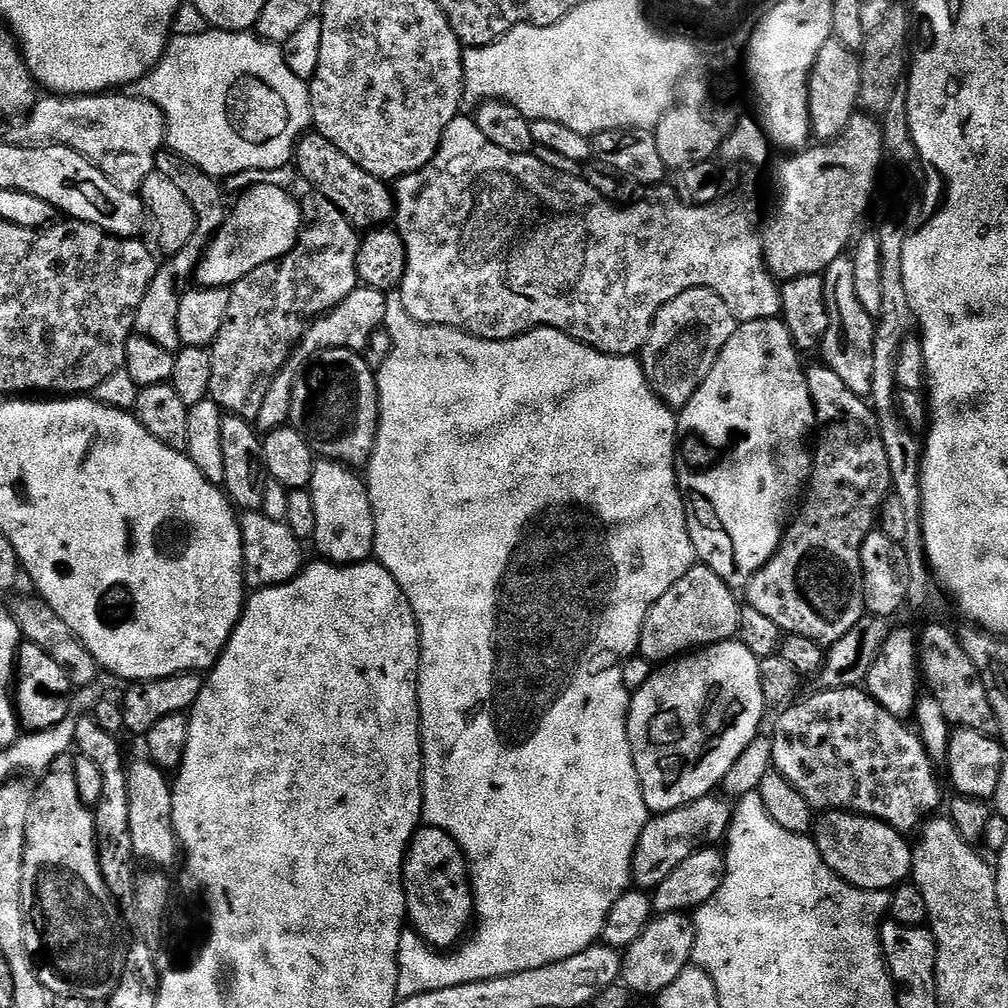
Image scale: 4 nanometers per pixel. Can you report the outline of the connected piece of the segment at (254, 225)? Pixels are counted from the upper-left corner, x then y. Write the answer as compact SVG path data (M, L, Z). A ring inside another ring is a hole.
M257 182L240 196L236 205L224 217L224 225L207 241L208 249L199 257L194 269L197 285L206 288L231 289L232 285L246 278L258 266L282 260L300 243L304 216L300 212L301 201L292 197L286 188Z

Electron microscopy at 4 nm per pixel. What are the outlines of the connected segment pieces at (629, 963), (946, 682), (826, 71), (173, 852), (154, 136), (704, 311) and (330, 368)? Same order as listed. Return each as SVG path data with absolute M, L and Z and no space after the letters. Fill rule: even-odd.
M665 912L657 915L651 924L646 926L642 938L634 946L623 949L620 962L620 980L623 987L637 997L659 996L684 968L689 967L694 942L696 941L696 921L691 915L682 912Z
M932 624L924 632L924 640L928 645L924 648L924 676L928 679L927 691L936 698L946 714L948 723L953 726L995 733L994 710L990 710L990 698L986 698L986 686L982 686L982 678L962 650L959 635L940 624Z
M828 40L818 50L808 74L808 98L806 107L812 119L812 136L827 142L842 134L846 122L856 115L860 102L860 62L857 53L846 47L841 40Z
M151 759L136 760L127 765L128 789L130 790L130 834L134 837L134 850L141 861L148 864L157 864L157 869L168 870L172 863L179 861L182 856L180 837L176 834L174 820L174 798L172 797L172 784L167 780L165 769L153 764Z
M44 94L19 121L11 139L16 142L61 144L98 166L122 190L139 193L142 182L156 171L156 155L165 147L164 111L138 94L62 96Z
M691 288L666 302L666 306L658 310L648 341L638 356L648 384L659 400L673 410L685 408L690 398L694 398L698 386L706 382L706 374L714 370L722 346L730 342L737 327L738 323L722 297L709 288Z
M322 350L308 362L308 371L298 378L298 386L294 386L290 424L293 428L306 429L306 439L317 457L349 466L367 465L380 425L376 372L359 352L338 355L334 350Z

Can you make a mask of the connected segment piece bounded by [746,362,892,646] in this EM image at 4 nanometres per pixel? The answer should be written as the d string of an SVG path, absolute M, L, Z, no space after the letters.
M816 362L812 369L809 367L806 375L812 405L816 408L812 475L798 515L787 525L780 548L770 562L766 562L766 566L750 578L746 586L746 604L770 618L785 633L810 638L821 646L830 646L854 630L866 614L860 551L862 542L866 542L866 534L877 527L880 507L892 492L892 479L886 446L882 446L876 413L869 401L854 394L854 390L850 390L850 386L846 386L846 382L842 382L842 378L838 378L838 374L822 362Z

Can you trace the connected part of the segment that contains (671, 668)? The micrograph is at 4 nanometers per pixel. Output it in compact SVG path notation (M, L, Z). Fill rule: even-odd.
M739 638L710 644L675 660L661 663L637 692L631 693L628 709L628 737L634 754L634 766L646 798L649 813L678 810L703 796L711 796L723 785L730 766L754 738L761 735L760 723L766 709L762 698L760 662Z

